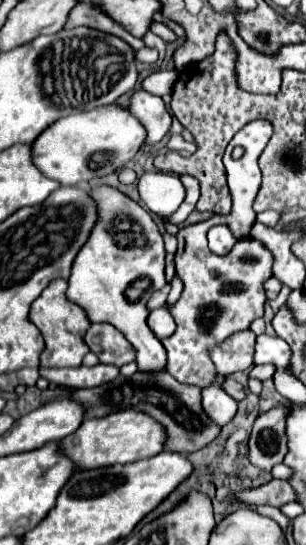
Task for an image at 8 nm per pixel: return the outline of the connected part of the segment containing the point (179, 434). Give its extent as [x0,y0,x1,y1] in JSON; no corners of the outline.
[70,372,220,454]

